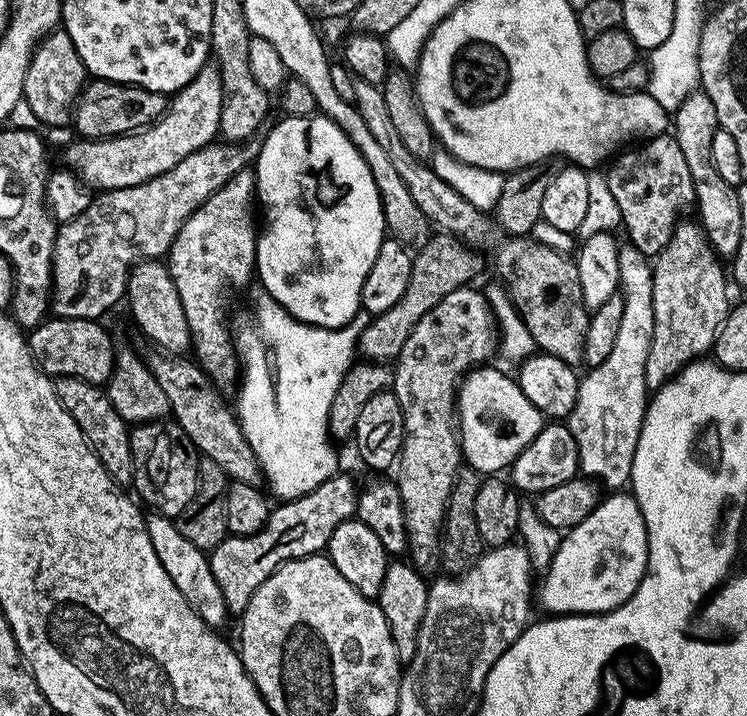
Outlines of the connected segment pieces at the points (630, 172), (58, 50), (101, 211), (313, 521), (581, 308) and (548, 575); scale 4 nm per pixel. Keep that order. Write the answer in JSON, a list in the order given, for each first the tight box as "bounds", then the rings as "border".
[{"bounds":[608,134,696,258],"border":[[[665,134],[621,151],[611,164],[608,192],[628,227],[627,241],[644,256],[655,258],[670,242],[682,219],[680,207],[696,195],[686,157],[678,147],[675,135]]]},{"bounds":[23,30,86,128],"border":[[[57,30],[40,41],[30,58],[26,70],[23,103],[26,108],[28,104],[34,119],[41,120],[52,128],[60,128],[71,121],[76,100],[85,83],[86,69],[82,58],[78,58],[78,50],[74,50],[74,42],[70,42],[70,34]]]},{"bounds":[50,138,261,320],"border":[[[253,138],[240,143],[236,142],[213,142],[199,148],[194,154],[190,154],[186,158],[182,158],[182,162],[178,162],[178,166],[174,166],[174,170],[170,170],[166,174],[162,174],[158,178],[150,178],[146,182],[142,182],[133,188],[109,188],[101,191],[99,195],[92,199],[86,206],[86,210],[82,210],[82,214],[78,214],[78,218],[73,220],[65,220],[59,225],[56,233],[56,241],[54,242],[54,254],[52,255],[52,286],[50,289],[50,312],[53,317],[63,318],[66,320],[95,320],[101,319],[103,312],[108,312],[116,303],[125,299],[128,291],[128,273],[131,272],[133,264],[141,260],[150,260],[160,258],[167,253],[168,248],[174,242],[174,238],[178,234],[178,230],[182,230],[182,226],[186,222],[186,218],[190,218],[190,214],[194,214],[194,210],[198,210],[198,206],[202,202],[206,202],[206,198],[210,198],[210,194],[214,194],[223,184],[234,174],[238,174],[238,170],[249,167],[260,154],[261,141]]]},{"bounds":[208,474,358,618],"border":[[[343,474],[331,476],[310,494],[277,503],[269,511],[266,526],[262,526],[262,530],[258,530],[258,534],[249,536],[229,534],[224,537],[222,542],[218,542],[218,546],[208,552],[208,561],[210,570],[214,574],[214,582],[218,582],[218,590],[222,590],[222,598],[226,600],[229,613],[236,618],[243,616],[250,598],[254,598],[254,590],[258,590],[258,586],[262,586],[262,582],[266,582],[266,578],[270,578],[270,574],[278,571],[284,565],[285,560],[301,560],[304,556],[323,553],[330,542],[330,534],[334,534],[334,530],[338,530],[338,526],[342,526],[342,522],[353,519],[357,515],[357,495],[358,484],[356,486],[350,477],[343,476]]]},{"bounds":[496,238,590,366],"border":[[[508,238],[496,252],[496,268],[505,280],[506,291],[512,305],[530,330],[537,349],[548,352],[554,358],[562,358],[562,362],[576,366],[584,359],[584,343],[590,310],[584,305],[582,298],[582,282],[578,282],[578,266],[571,255],[554,250],[545,244],[536,243],[535,239]]]},{"bounds":[538,494,648,614],"border":[[[612,494],[612,497],[601,499],[600,504],[587,518],[578,526],[574,526],[561,539],[557,552],[553,556],[553,562],[547,572],[543,573],[541,582],[538,584],[538,604],[545,608],[548,614],[603,614],[612,612],[618,606],[622,606],[634,594],[634,590],[638,590],[638,586],[642,582],[645,572],[648,571],[648,531],[646,530],[646,522],[642,518],[642,510],[638,506],[635,496],[631,494]]]}]

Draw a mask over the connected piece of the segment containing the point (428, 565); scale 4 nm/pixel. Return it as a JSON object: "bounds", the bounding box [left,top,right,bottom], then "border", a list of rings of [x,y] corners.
{"bounds":[391,286,498,574],"border":[[[465,286],[454,290],[454,294],[446,294],[446,298],[442,298],[442,302],[438,302],[438,306],[434,306],[434,310],[430,310],[430,314],[422,314],[422,319],[418,321],[418,326],[414,326],[414,330],[410,330],[410,338],[406,338],[406,346],[402,346],[402,350],[398,353],[394,361],[391,391],[396,393],[398,406],[402,406],[402,418],[404,419],[404,441],[400,447],[400,458],[398,467],[395,469],[395,472],[397,472],[394,474],[394,481],[398,490],[401,492],[401,502],[404,507],[405,530],[408,533],[407,551],[410,555],[412,554],[412,557],[410,557],[411,563],[421,573],[429,574],[428,572],[434,571],[441,563],[440,542],[444,531],[444,515],[446,514],[446,506],[450,498],[450,490],[454,486],[454,478],[462,466],[460,433],[458,431],[458,389],[464,377],[473,368],[487,365],[491,361],[488,359],[494,354],[497,355],[497,352],[498,321],[492,314],[492,305],[489,304],[487,295],[483,291],[479,292],[476,286]]]}

